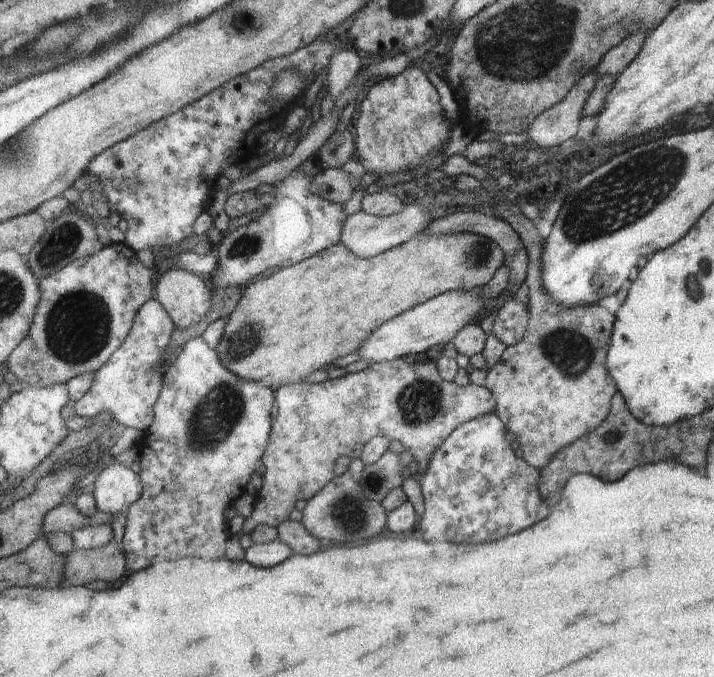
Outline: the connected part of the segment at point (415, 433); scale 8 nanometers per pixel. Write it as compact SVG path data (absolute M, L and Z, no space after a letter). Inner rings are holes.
M411 357L371 363L360 372L342 376L342 380L336 378L320 384L300 382L292 386L281 386L276 392L278 392L278 412L274 418L274 436L270 436L270 448L266 448L266 460L262 460L266 472L263 474L262 487L256 495L252 514L244 520L238 520L239 535L251 534L256 526L277 527L287 521L298 500L312 499L317 492L320 492L322 482L330 480L338 457L348 456L351 460L358 458L363 451L360 448L368 440L372 442L374 436L388 436L390 441L396 440L404 444L405 450L412 453L420 466L416 475L419 477L424 474L433 453L461 424L478 416L496 412L497 408L496 398L486 387L472 383L459 386L443 378L434 361L422 361ZM302 472L308 472L310 484L302 482Z

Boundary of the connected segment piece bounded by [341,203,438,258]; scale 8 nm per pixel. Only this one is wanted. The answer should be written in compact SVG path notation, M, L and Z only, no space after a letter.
M405 204L404 208L394 216L379 217L370 213L359 211L349 215L344 230L341 232L341 243L346 248L354 250L356 256L378 256L380 252L386 252L388 248L394 248L404 244L406 241L425 231L425 229L438 216L432 216L428 212L430 206L418 204Z

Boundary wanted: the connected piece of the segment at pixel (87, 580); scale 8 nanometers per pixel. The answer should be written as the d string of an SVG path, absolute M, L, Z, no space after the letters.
M114 539L108 546L101 549L80 549L77 548L73 553L68 555L66 562L65 578L63 580L64 587L80 587L86 584L92 584L96 580L104 580L109 582L118 582L122 578L122 574L128 568L129 557L123 543L118 544Z

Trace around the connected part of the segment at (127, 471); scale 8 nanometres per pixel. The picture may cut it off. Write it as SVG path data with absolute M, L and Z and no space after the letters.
M113 462L96 481L95 496L99 510L107 513L129 512L145 495L141 474L131 467Z

